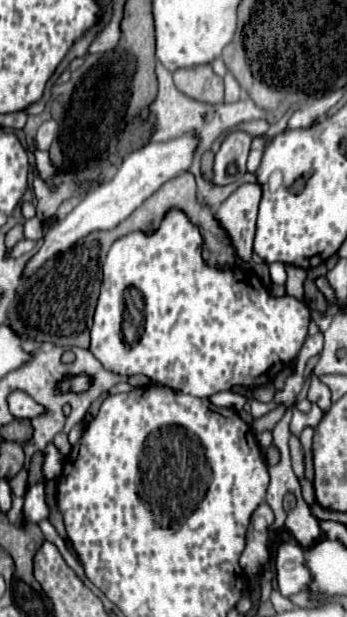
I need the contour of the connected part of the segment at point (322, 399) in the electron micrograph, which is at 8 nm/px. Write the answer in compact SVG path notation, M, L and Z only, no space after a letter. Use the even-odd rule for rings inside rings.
M311 374L311 388L309 388L307 398L309 398L311 402L319 404L325 412L327 412L329 406L331 406L331 392L329 392L327 386L323 386L323 382L321 382L315 374Z

